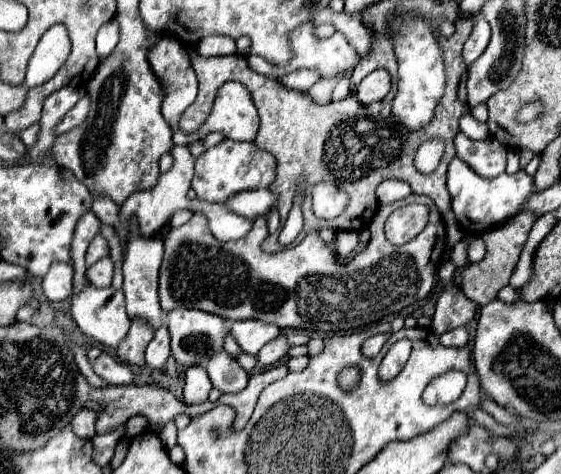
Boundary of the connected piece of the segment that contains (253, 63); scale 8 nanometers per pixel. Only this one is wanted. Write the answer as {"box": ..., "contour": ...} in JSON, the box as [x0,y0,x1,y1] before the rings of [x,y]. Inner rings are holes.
{"box":[247,23,361,79],"contour":[[[303,23],[299,25],[291,35],[289,35],[289,47],[291,47],[291,61],[289,65],[283,65],[283,67],[277,67],[269,61],[265,61],[265,57],[257,57],[257,55],[251,55],[247,57],[249,61],[249,67],[255,71],[255,73],[261,73],[265,77],[269,75],[285,75],[285,73],[291,73],[291,71],[299,71],[299,69],[315,69],[321,73],[321,79],[329,79],[329,77],[335,77],[339,73],[349,73],[355,69],[355,65],[361,61],[359,53],[349,45],[349,41],[345,39],[343,33],[333,33],[329,39],[317,39],[313,35],[313,23]]]}

